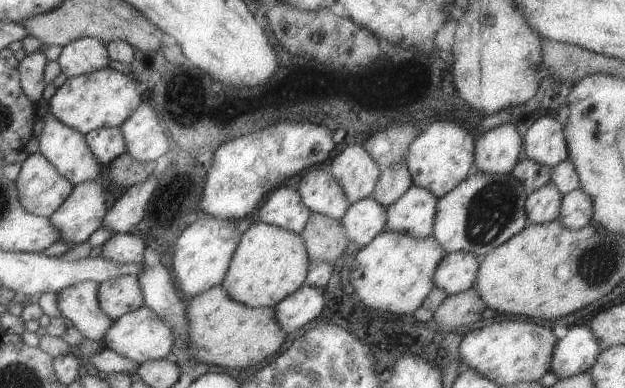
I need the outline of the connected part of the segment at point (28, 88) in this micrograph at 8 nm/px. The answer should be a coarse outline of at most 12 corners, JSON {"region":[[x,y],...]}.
{"region":[[45,52],[26,55],[18,65],[21,87],[36,105],[47,85]]}

